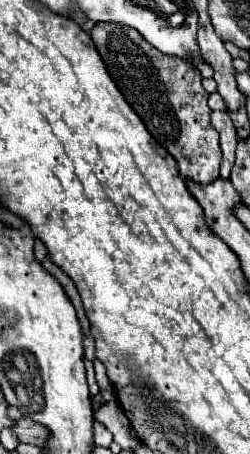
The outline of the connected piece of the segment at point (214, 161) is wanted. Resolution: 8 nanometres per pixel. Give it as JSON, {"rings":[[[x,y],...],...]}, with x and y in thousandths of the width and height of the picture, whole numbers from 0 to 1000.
{"rings":[[[396,51],[372,59],[364,81],[460,187],[572,262],[588,289],[700,346],[724,390],[788,399],[796,407],[876,394],[876,293],[844,275],[844,240],[828,231],[836,205],[804,187],[812,170],[796,152],[716,126],[628,112],[508,55]]]}

